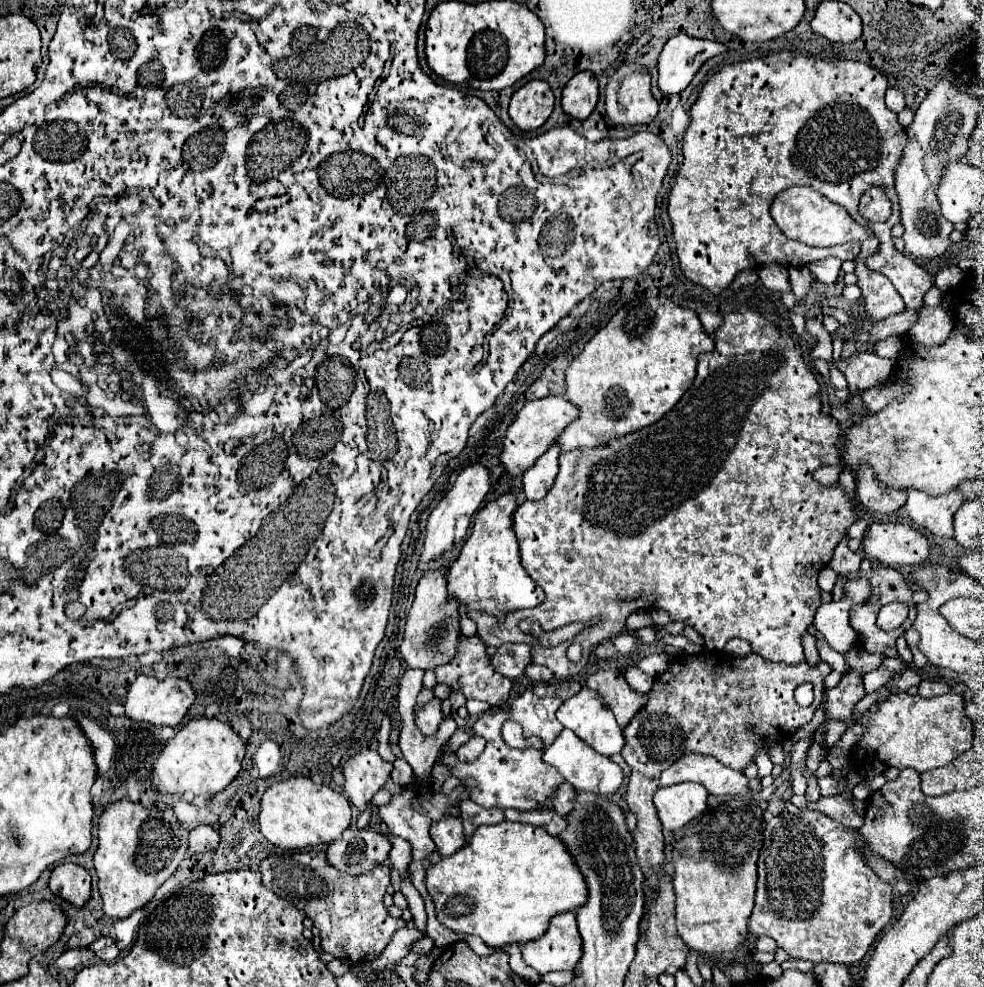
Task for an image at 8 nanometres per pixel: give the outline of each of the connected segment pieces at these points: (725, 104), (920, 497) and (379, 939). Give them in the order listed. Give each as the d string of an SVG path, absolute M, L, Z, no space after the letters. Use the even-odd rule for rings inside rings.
M780 51L771 56L765 56L765 58L755 58L755 60L743 60L743 62L735 62L735 64L727 64L723 66L719 72L715 72L709 82L701 88L699 92L699 98L697 102L691 106L691 122L689 122L689 128L685 130L685 136L683 136L683 164L681 164L681 170L675 178L675 186L671 188L671 194L669 194L669 218L671 218L671 226L673 226L673 236L675 236L675 242L677 242L677 256L679 256L679 264L681 264L681 270L683 274L695 282L695 284L701 284L705 286L707 290L711 292L721 292L723 288L727 288L733 278L745 270L745 268L761 268L763 264L767 262L779 262L783 266L805 266L809 262L815 262L815 260L821 260L821 258L829 258L829 256L835 256L839 260L855 260L855 256L859 254L859 244L857 242L847 242L847 244L841 244L841 246L831 246L831 248L811 248L811 246L805 246L801 242L795 242L795 240L789 240L779 228L777 224L773 222L771 214L769 214L769 206L775 198L775 194L779 194L781 190L789 188L789 186L811 186L815 190L819 190L825 198L829 198L831 202L843 206L851 216L855 216L855 220L873 230L873 234L879 238L881 246L879 246L879 252L875 256L879 256L879 264L877 264L877 270L881 274L885 274L891 284L899 290L903 302L907 308L921 308L923 306L923 296L925 292L933 286L931 284L931 274L925 272L925 268L917 266L913 260L905 258L901 252L897 252L893 248L893 238L891 238L891 228L899 222L899 202L897 202L897 192L895 192L895 186L893 186L893 178L895 178L895 168L899 166L901 158L903 158L903 150L907 146L907 134L905 134L905 128L897 122L897 114L891 112L887 106L885 106L885 90L887 90L887 78L873 66L867 66L863 62L857 62L857 60L843 60L839 58L821 58L821 56L814 56L811 54L801 52ZM873 184L881 184L885 188L889 188L889 198L893 202L893 214L887 222L867 222L859 216L857 212L857 204L859 204L859 198L861 194L873 186Z
M905 490L905 512L913 522L939 536L953 536L953 514L965 502L959 490L951 490L943 496L925 494L923 490Z
M311 850L311 852L299 852L299 854L269 856L261 862L259 870L263 874L263 884L269 890L293 902L301 912L305 912L313 920L313 924L321 930L321 948L339 960L365 962L365 960L377 958L383 952L383 948L389 944L391 936L407 924L403 918L393 918L383 904L383 896L389 886L389 866L385 864L375 866L369 874L351 876L351 874L341 874L339 870L333 870L333 866L329 866L325 858L325 852Z

